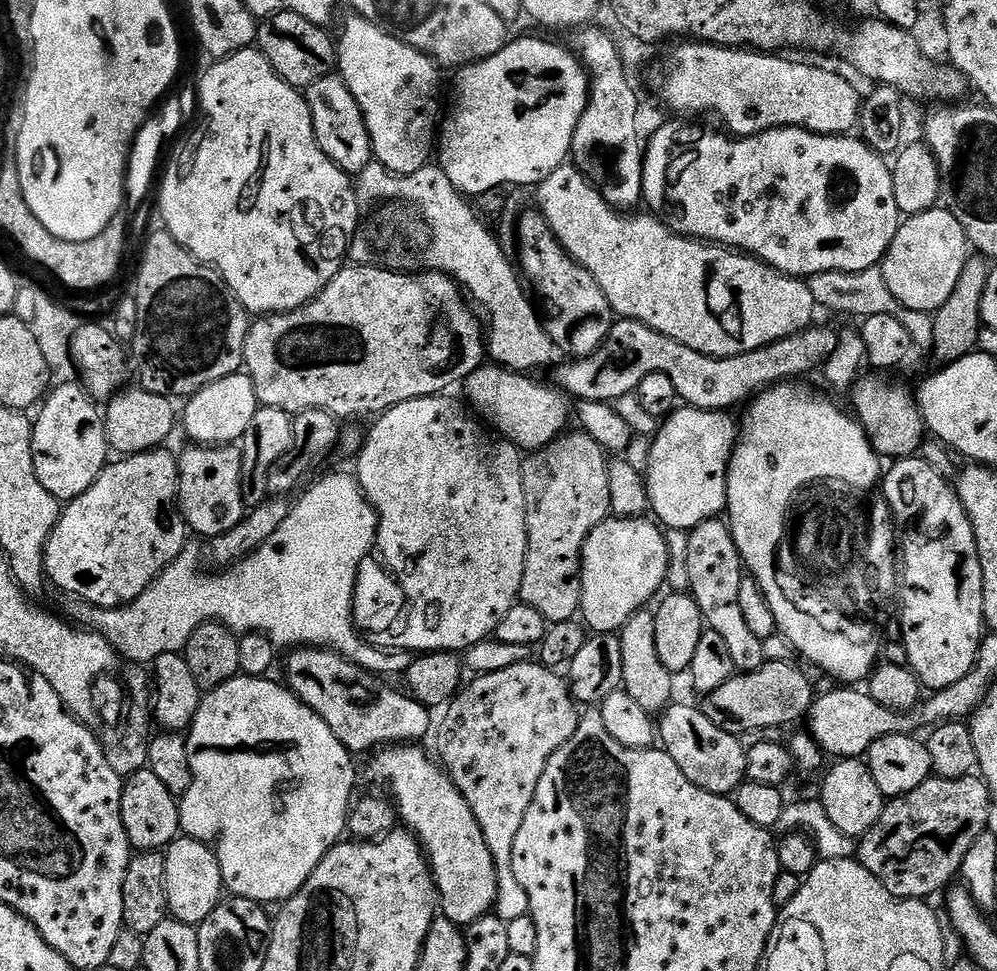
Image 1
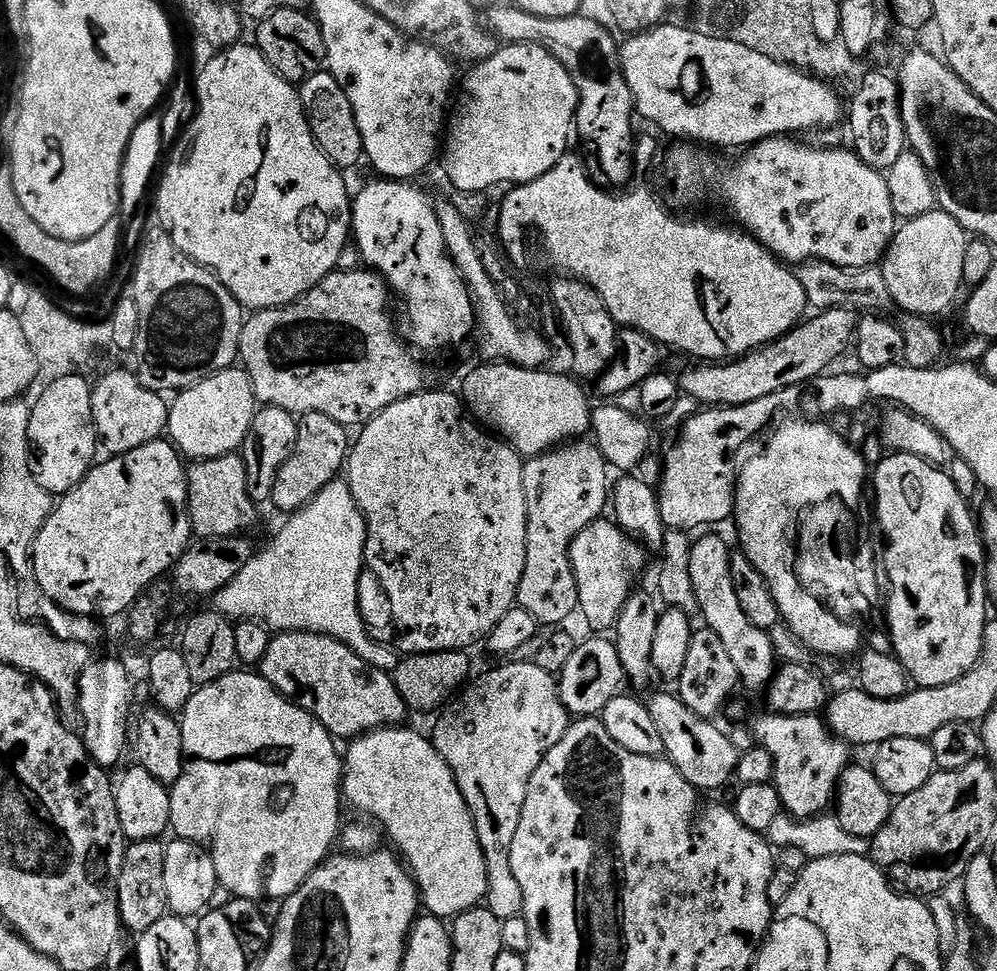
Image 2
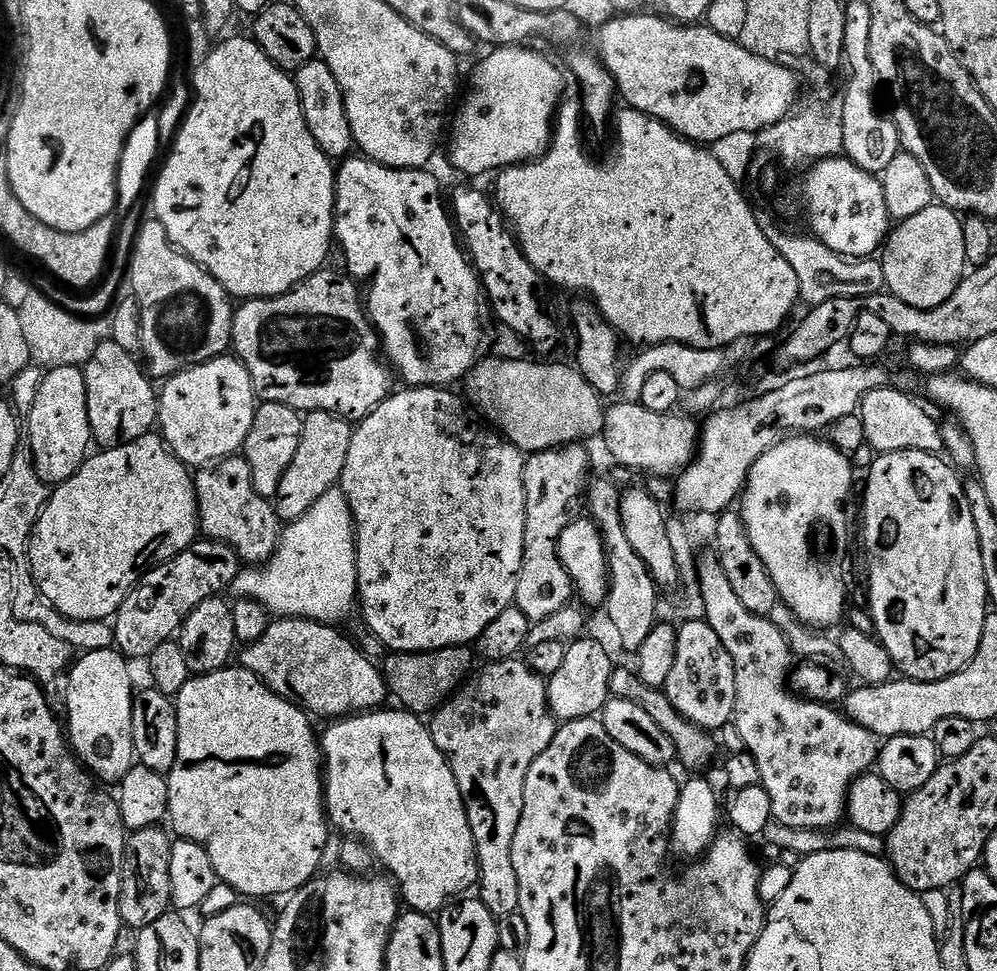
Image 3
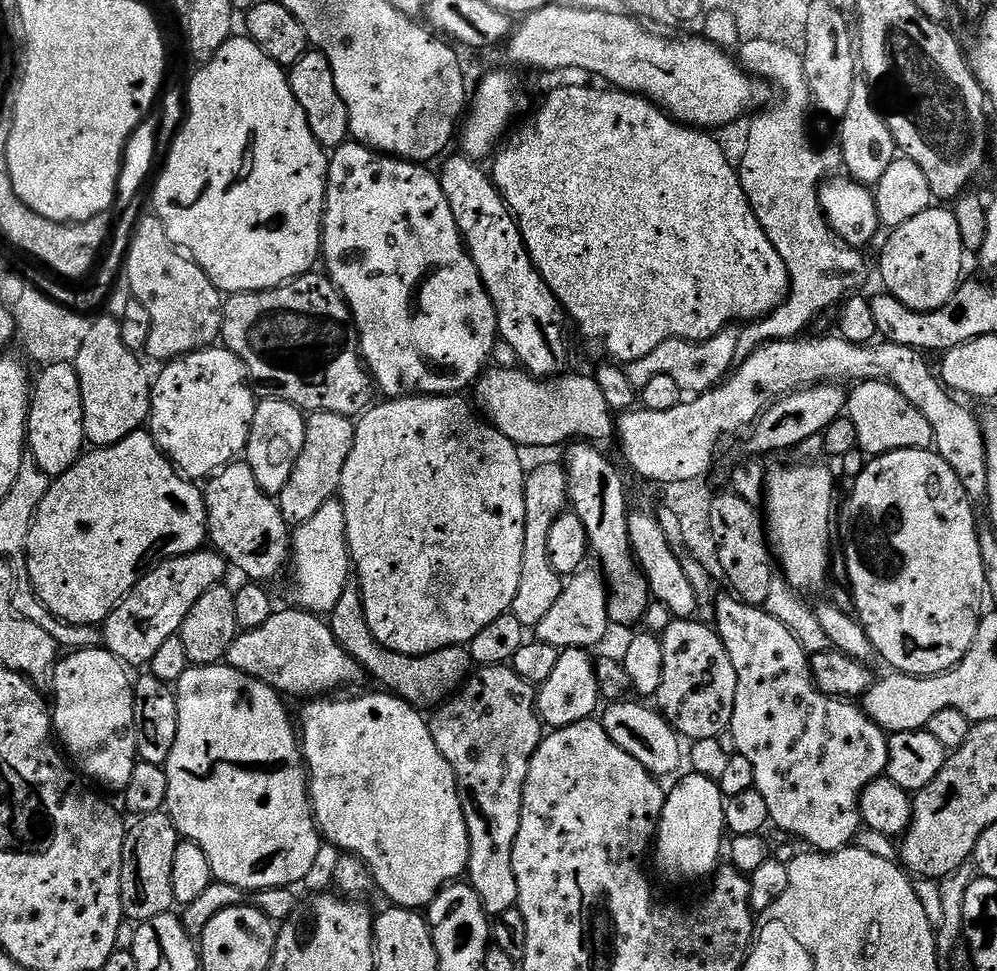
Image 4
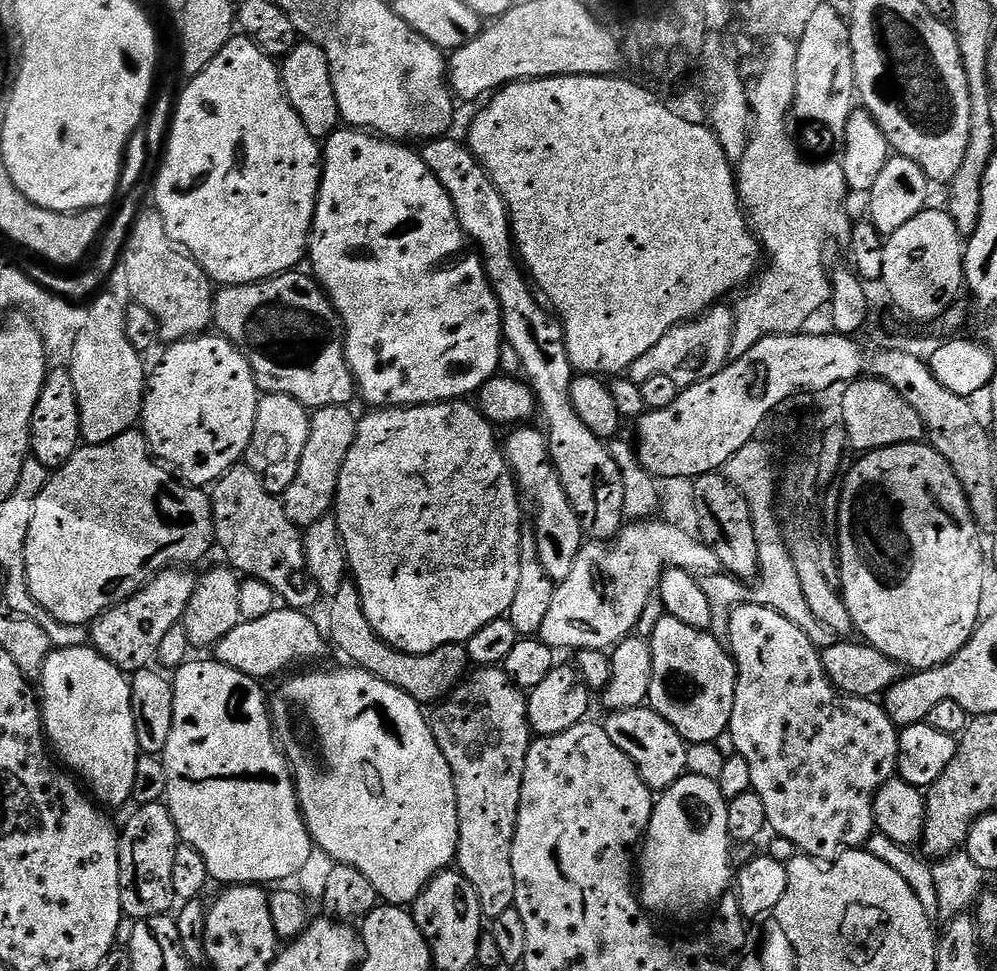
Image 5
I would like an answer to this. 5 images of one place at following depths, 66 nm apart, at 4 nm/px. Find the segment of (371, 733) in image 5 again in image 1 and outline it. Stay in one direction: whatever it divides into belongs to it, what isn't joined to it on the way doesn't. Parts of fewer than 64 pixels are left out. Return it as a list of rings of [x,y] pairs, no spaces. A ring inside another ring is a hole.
[[[388,746],[377,751],[375,756],[377,774],[392,787],[397,817],[403,827],[419,840],[427,855],[432,877],[436,880],[439,911],[447,920],[461,926],[470,925],[478,918],[489,915],[496,906],[498,878],[490,846],[486,846],[486,838],[482,838],[482,826],[478,826],[478,818],[474,818],[466,798],[462,798],[443,767],[433,757],[432,761],[420,746]]]

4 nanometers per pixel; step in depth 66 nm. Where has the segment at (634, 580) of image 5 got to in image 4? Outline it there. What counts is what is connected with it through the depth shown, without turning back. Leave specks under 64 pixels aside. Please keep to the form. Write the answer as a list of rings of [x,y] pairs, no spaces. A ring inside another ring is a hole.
[[[585,567],[575,573],[565,583],[562,594],[558,598],[558,603],[551,608],[550,614],[538,622],[534,630],[537,641],[548,643],[550,646],[563,650],[565,648],[587,648],[595,649],[595,644],[600,644],[604,640],[604,635],[610,629],[608,618],[608,594],[606,587],[606,577],[599,567]]]

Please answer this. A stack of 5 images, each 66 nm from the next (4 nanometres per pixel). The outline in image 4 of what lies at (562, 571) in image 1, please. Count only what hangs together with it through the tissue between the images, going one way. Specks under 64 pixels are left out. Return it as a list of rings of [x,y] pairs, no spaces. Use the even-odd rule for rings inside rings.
[[[546,464],[534,472],[527,473],[524,482],[526,498],[526,530],[522,542],[522,578],[518,582],[518,594],[514,594],[514,602],[510,611],[526,630],[535,630],[538,622],[550,614],[551,608],[558,603],[565,581],[558,570],[550,562],[550,530],[559,516],[564,515],[569,507],[568,474],[559,464]]]

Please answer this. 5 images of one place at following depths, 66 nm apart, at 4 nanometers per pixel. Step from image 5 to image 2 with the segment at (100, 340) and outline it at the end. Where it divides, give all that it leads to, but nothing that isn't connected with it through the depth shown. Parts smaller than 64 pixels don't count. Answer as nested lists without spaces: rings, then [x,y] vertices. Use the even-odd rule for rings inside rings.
[[[116,368],[108,372],[100,381],[95,381],[92,390],[92,405],[94,406],[94,422],[96,435],[105,453],[121,456],[130,450],[138,450],[138,446],[146,446],[146,442],[161,439],[168,431],[169,401],[161,393],[152,392],[136,377],[135,371]]]

